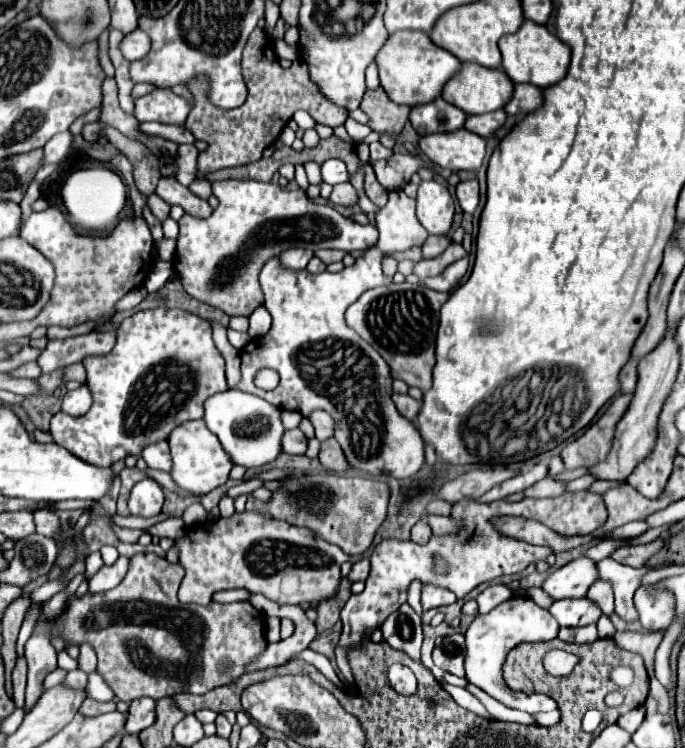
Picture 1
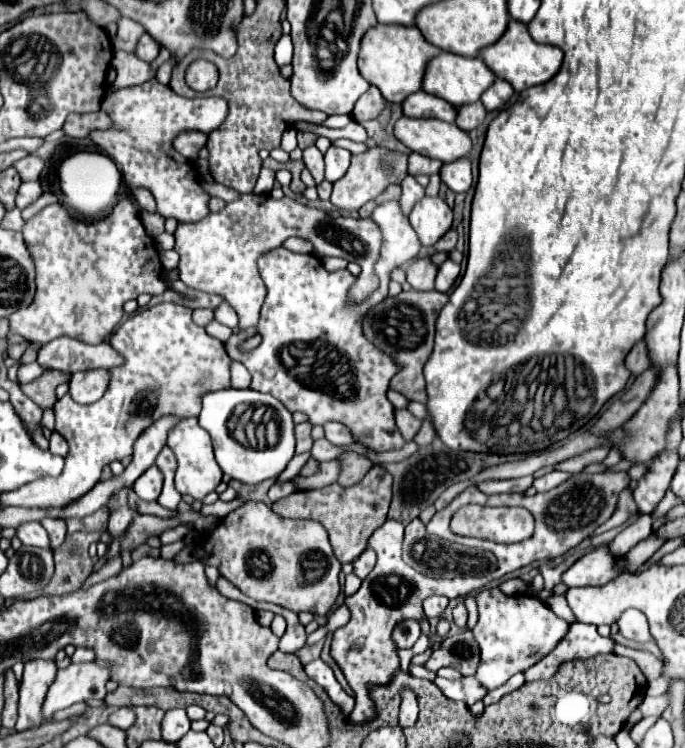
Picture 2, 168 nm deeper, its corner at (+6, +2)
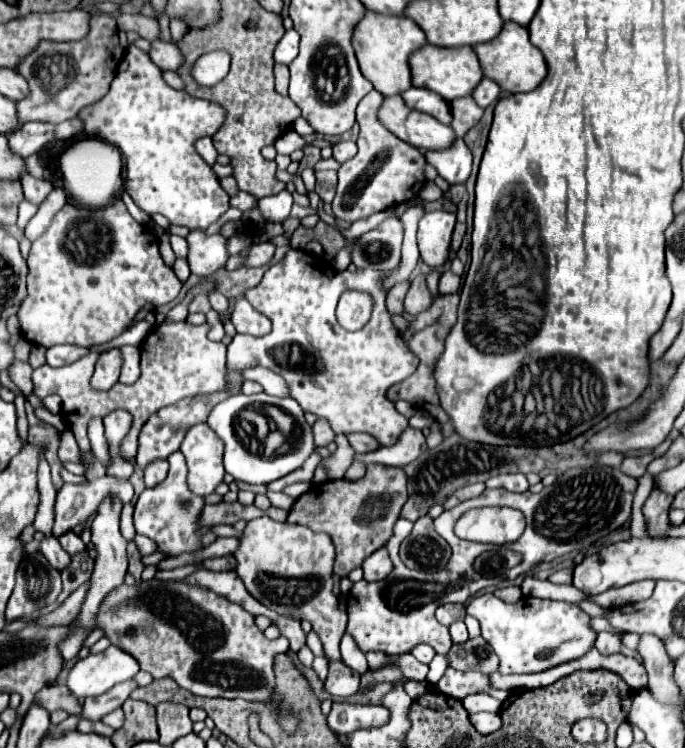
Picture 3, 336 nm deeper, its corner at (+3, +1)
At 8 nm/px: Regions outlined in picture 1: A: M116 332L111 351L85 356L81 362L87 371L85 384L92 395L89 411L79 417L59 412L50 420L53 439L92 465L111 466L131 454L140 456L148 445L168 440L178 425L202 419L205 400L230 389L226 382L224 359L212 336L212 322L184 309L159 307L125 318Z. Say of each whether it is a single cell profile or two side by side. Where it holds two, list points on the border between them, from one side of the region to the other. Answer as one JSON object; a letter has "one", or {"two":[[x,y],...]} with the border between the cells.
{"A":"one"}

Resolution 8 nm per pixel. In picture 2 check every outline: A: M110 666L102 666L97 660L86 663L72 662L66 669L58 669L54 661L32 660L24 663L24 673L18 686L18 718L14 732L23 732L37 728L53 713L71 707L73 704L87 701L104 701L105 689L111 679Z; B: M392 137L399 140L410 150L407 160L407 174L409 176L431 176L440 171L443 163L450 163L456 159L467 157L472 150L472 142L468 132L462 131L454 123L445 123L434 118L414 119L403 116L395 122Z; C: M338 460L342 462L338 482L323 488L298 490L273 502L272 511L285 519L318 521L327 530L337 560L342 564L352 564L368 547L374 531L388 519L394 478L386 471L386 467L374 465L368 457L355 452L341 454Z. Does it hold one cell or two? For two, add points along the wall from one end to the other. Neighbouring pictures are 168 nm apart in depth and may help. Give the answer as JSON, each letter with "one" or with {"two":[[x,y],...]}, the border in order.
{"A":{"two":[[58,669],[52,683],[46,690],[42,702],[41,710],[46,719]]},"B":{"two":[[410,152],[414,150],[443,162]]},"C":{"two":[[373,463],[362,478],[351,486],[342,486],[338,481]]}}

